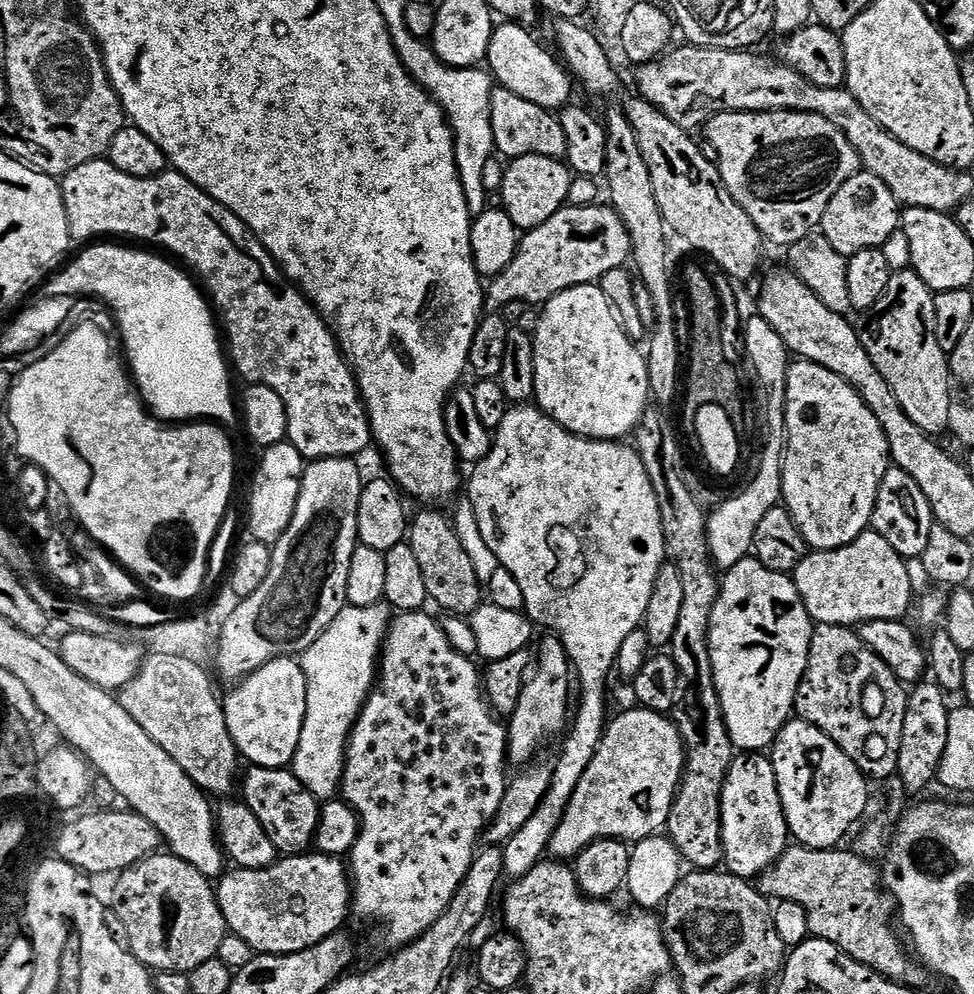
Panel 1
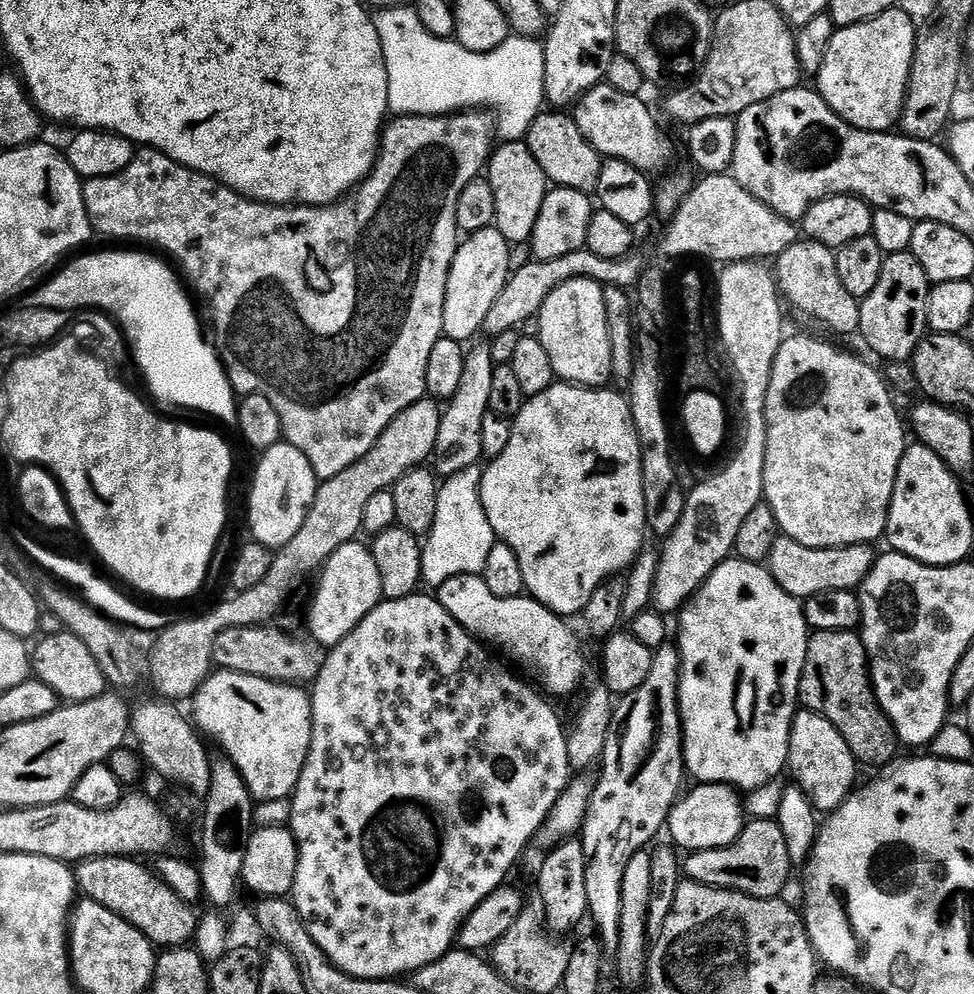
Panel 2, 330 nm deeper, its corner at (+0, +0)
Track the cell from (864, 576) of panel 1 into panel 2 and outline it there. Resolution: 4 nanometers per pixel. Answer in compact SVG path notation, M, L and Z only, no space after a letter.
M777 535L777 540L767 545L766 567L769 574L786 590L786 594L805 598L822 591L852 590L864 579L864 573L872 566L874 552L863 544L851 544L848 548L807 548L788 536Z

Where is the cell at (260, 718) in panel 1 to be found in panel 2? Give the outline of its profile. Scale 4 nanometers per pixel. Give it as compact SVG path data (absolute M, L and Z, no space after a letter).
M223 670L213 671L211 674L203 677L203 683L195 692L190 700L192 705L191 715L194 717L194 724L197 729L205 737L209 736L212 740L217 740L220 743L220 748L225 757L231 761L233 769L239 772L244 784L248 790L249 795L253 801L260 802L260 800L284 800L287 801L291 797L292 792L296 788L296 783L300 777L300 771L304 765L304 760L308 756L308 747L310 746L310 738L312 737L312 701L309 693L303 687L293 686L291 684L275 684L269 680L262 678L254 678L250 674L238 674L237 672L226 672Z

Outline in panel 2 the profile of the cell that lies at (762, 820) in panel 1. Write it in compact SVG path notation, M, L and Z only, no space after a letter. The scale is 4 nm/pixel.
M698 784L685 797L679 797L668 812L666 832L684 852L716 849L730 845L740 836L744 818L740 816L737 791L726 784Z

